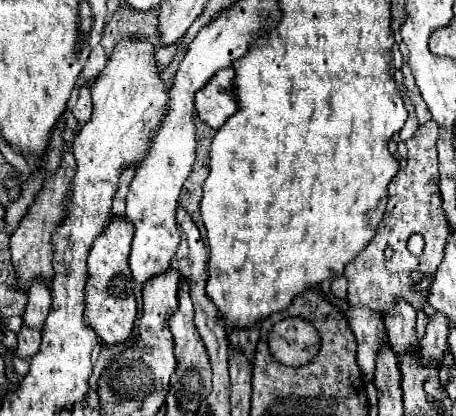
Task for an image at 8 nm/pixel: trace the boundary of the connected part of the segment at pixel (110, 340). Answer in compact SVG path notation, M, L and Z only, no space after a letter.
M112 218L108 228L94 242L88 256L88 282L86 282L86 310L84 320L96 332L104 346L116 346L132 336L136 320L136 298L132 290L132 274L128 268L130 242L134 226L126 218Z

